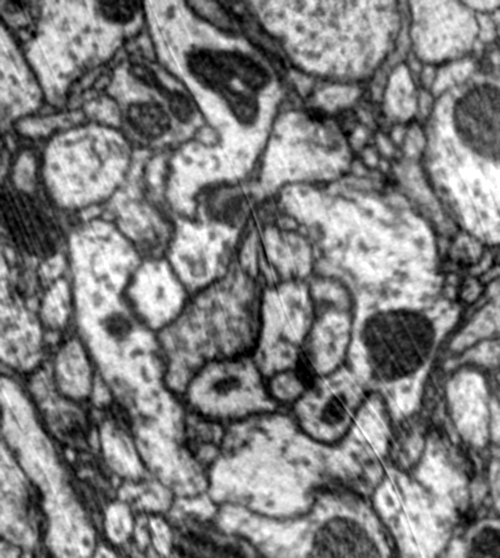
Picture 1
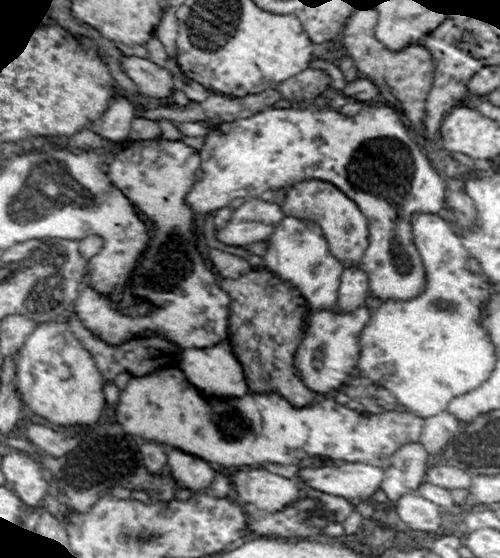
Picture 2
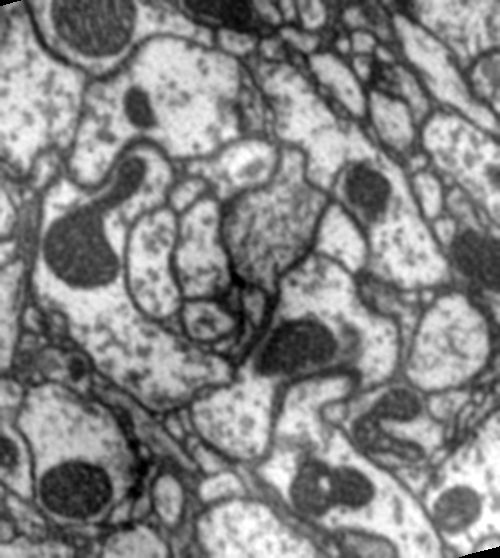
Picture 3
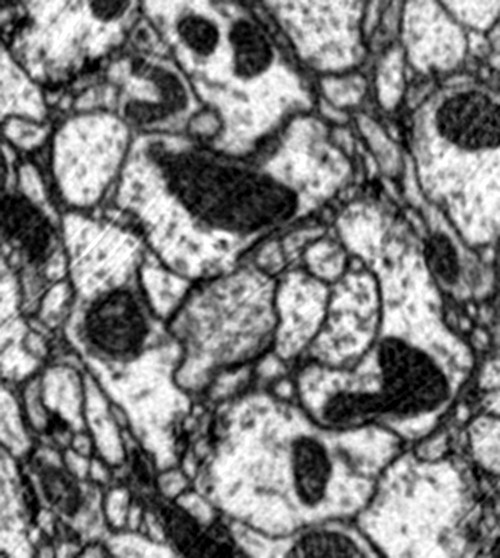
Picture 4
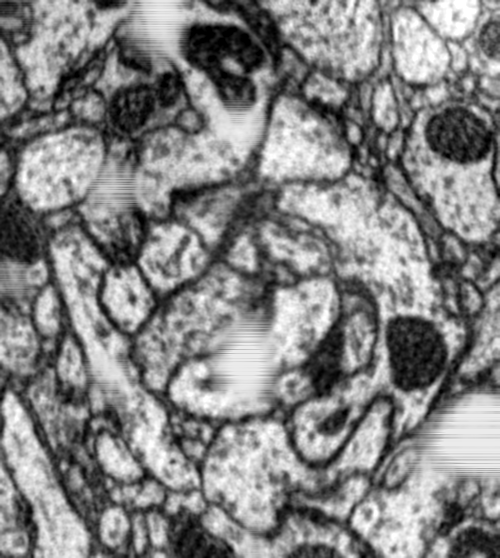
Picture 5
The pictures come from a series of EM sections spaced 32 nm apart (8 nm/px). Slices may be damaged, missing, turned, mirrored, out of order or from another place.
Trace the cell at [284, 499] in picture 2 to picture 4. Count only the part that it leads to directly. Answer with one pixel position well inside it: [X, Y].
[61, 383]

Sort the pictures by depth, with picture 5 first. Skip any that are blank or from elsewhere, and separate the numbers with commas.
5, 1, 2, 3, 4

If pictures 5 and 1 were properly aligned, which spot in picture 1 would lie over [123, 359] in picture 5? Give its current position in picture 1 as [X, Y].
[139, 355]

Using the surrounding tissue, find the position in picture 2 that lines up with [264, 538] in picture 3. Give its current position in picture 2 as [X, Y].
[47, 107]

